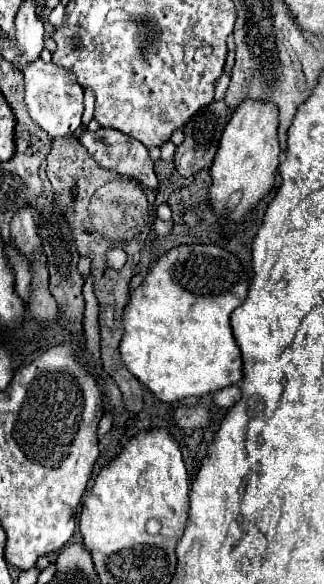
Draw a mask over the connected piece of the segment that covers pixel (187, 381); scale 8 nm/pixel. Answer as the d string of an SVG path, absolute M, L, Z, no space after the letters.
M192 244L168 250L150 268L144 282L130 294L124 310L124 336L120 356L126 368L162 402L176 402L188 396L206 396L242 380L242 356L232 336L230 314L248 294L248 274L240 260L228 250L212 244Z

